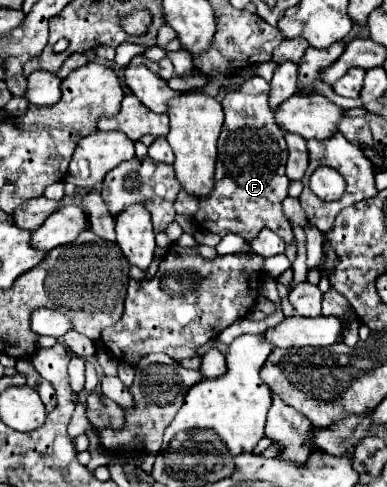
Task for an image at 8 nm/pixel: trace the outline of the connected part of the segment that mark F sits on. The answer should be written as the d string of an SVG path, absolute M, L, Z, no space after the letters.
M260 76L244 82L240 90L228 92L222 100L226 114L222 134L218 138L218 162L214 188L210 196L200 198L194 220L198 228L226 236L240 234L246 242L252 242L260 228L270 228L288 244L294 234L290 222L282 212L282 200L288 196L286 166L286 140L284 130L274 122L274 112L268 106L268 82Z

